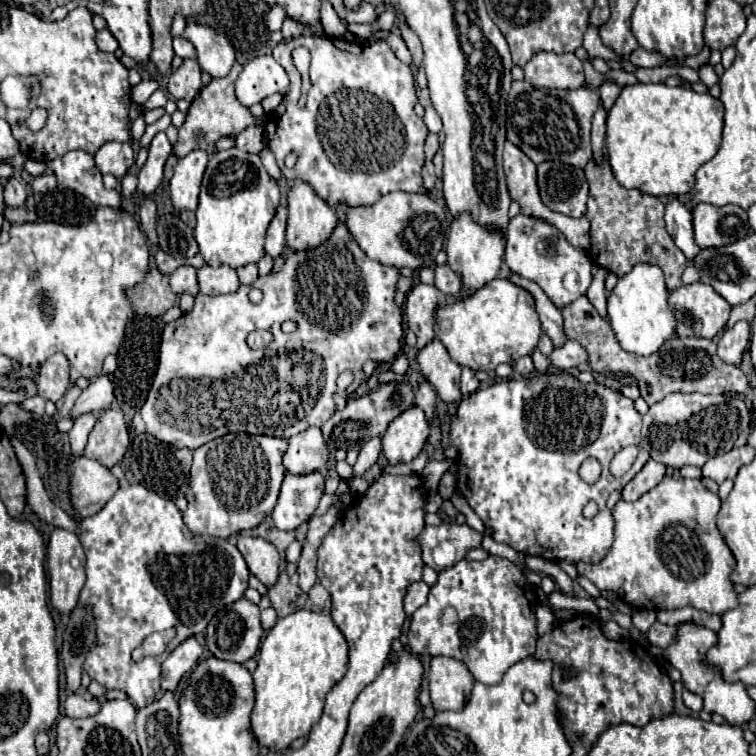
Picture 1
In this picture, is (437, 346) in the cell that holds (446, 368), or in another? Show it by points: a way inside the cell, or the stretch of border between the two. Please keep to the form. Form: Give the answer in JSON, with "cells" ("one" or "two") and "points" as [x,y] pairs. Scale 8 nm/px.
{"cells":"one","points":[[443,358]]}

